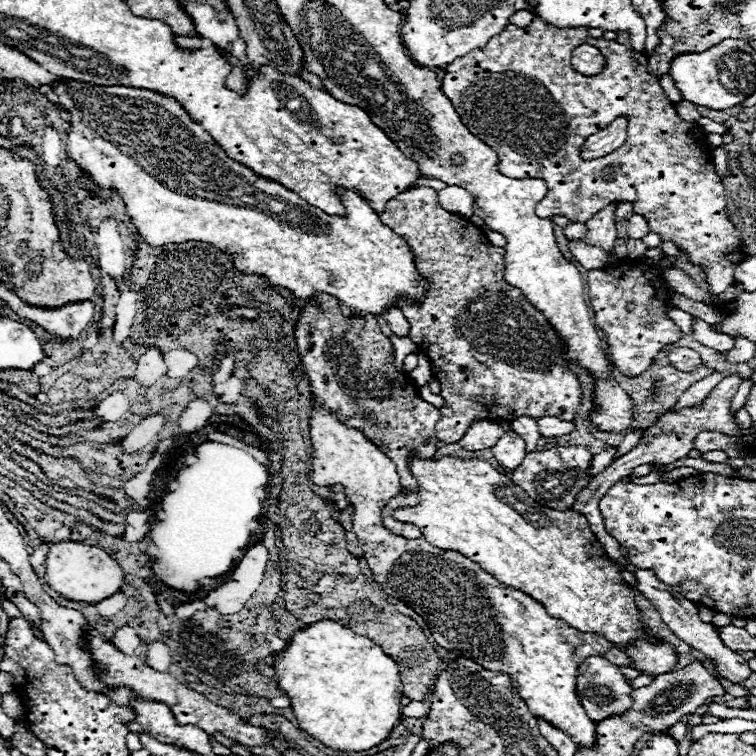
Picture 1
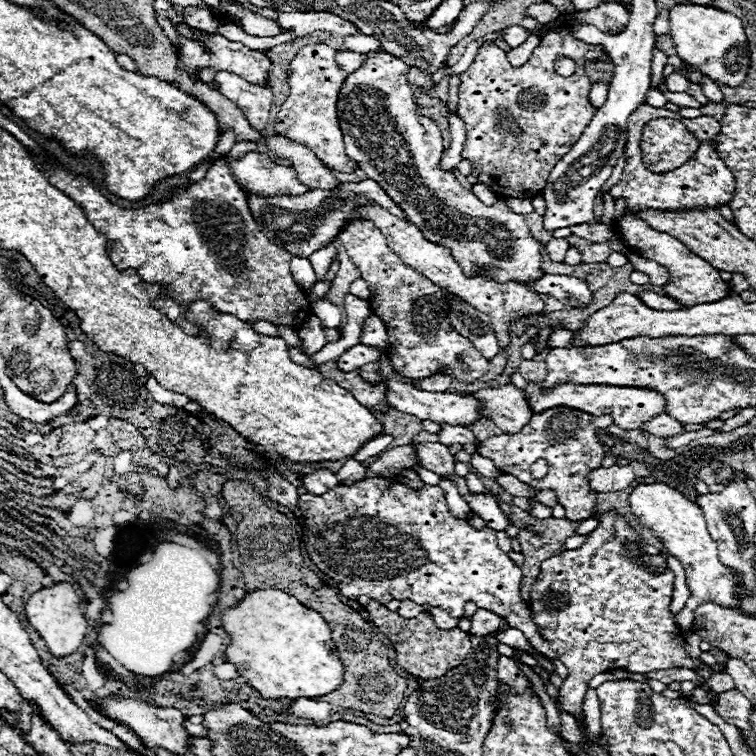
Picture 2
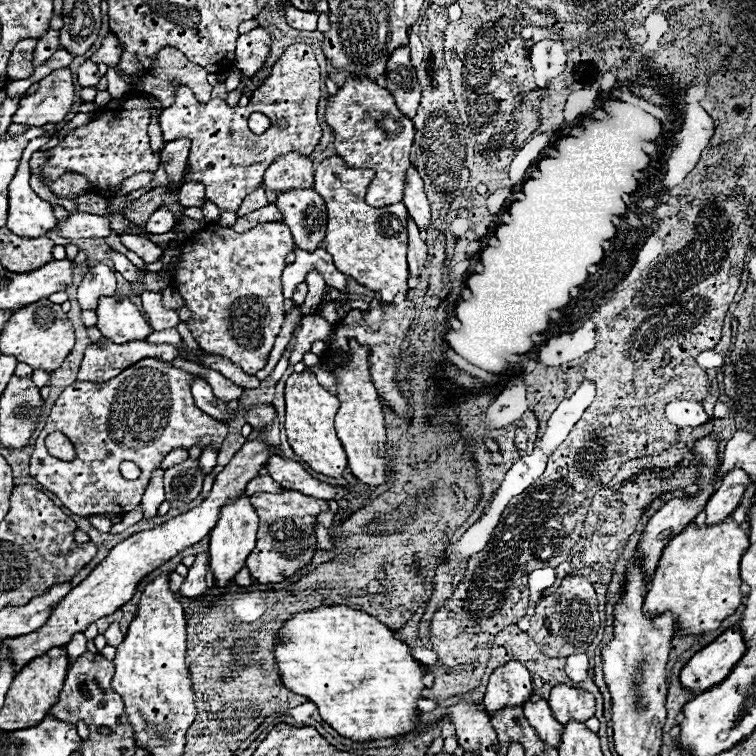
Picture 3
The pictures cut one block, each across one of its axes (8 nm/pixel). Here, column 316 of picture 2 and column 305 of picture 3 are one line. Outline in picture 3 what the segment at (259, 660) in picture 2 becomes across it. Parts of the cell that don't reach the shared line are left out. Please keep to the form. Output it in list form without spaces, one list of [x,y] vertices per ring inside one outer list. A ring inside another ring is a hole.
[[[328,606],[300,612],[282,626],[280,644],[276,646],[274,656],[278,660],[284,686],[312,700],[318,706],[322,720],[340,736],[354,742],[366,742],[404,736],[416,728],[420,714],[416,702],[422,698],[422,690],[426,688],[422,682],[426,670],[412,658],[410,648],[394,636],[394,630],[390,630],[378,618],[366,612],[356,612],[348,606]]]

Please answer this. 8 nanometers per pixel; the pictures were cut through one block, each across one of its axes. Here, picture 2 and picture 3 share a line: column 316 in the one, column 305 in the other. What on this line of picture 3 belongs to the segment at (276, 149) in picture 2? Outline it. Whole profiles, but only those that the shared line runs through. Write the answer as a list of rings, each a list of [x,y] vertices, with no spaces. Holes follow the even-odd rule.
[[[294,152],[278,158],[274,164],[270,164],[270,168],[264,174],[266,190],[272,190],[276,194],[312,188],[312,184],[314,184],[312,160]]]

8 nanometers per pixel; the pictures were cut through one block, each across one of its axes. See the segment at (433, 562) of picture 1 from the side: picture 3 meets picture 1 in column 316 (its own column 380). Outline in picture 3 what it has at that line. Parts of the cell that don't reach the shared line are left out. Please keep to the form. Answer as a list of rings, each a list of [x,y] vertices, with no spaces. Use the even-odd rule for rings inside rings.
[[[352,340],[350,352],[352,352],[350,362],[334,370],[334,374],[338,376],[338,398],[340,398],[340,408],[336,412],[336,432],[348,454],[348,466],[352,474],[364,484],[380,486],[388,480],[388,458],[386,458],[388,440],[386,440],[382,404],[368,372],[368,348]]]

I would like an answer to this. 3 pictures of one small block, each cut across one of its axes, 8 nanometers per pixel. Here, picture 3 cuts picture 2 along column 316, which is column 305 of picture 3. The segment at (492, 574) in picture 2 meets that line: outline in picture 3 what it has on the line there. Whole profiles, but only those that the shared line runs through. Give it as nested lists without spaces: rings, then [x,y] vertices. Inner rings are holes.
[[[284,490],[282,494],[258,492],[250,496],[252,506],[260,516],[258,528],[258,544],[248,556],[248,570],[254,580],[260,584],[282,582],[294,576],[300,568],[312,562],[316,552],[316,516],[328,510],[326,500],[318,500],[312,496],[304,496],[298,490]]]

